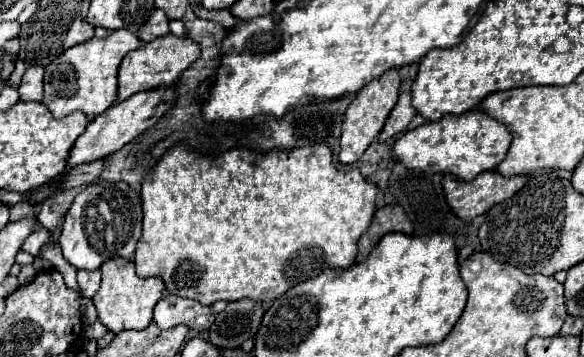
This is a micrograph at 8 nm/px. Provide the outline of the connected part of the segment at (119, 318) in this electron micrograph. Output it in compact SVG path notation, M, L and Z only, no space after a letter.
M112 257L104 261L100 271L102 271L102 285L98 293L92 297L92 303L96 305L98 311L98 321L114 333L120 333L124 329L146 329L152 321L152 309L164 293L164 281L160 281L160 277L146 277L146 279L138 277L132 259L122 257Z

